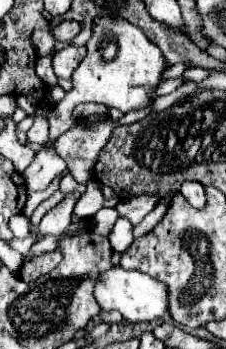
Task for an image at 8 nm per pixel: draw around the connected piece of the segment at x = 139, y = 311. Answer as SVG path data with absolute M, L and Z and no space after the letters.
M120 265L108 269L106 273L100 275L96 289L94 289L96 301L104 311L120 311L122 317L130 323L140 323L140 321L154 321L160 319L168 313L168 289L166 283L152 279L146 273L140 271L126 271Z

